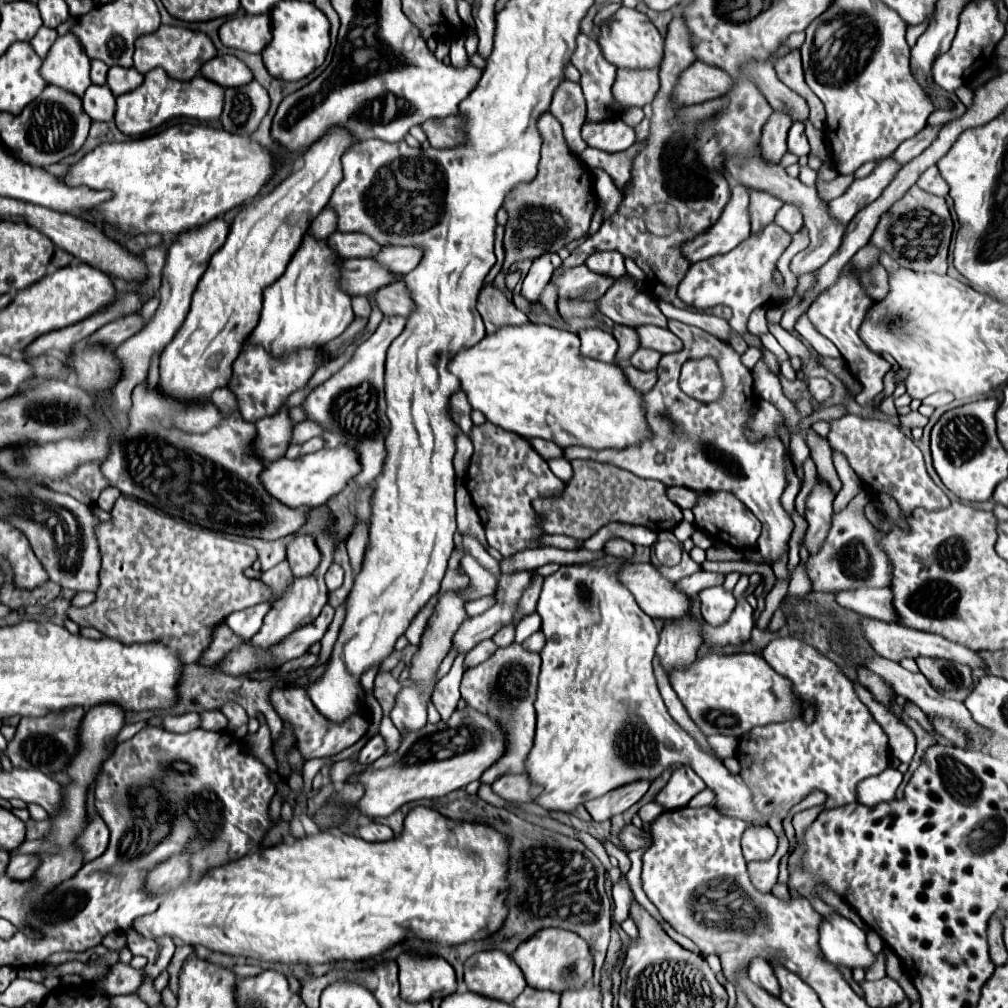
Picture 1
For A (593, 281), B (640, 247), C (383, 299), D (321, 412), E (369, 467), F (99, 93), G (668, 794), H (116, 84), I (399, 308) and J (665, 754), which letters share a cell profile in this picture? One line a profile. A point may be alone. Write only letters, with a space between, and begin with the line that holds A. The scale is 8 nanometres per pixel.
A
B
C I
D E
F
G
H
J

